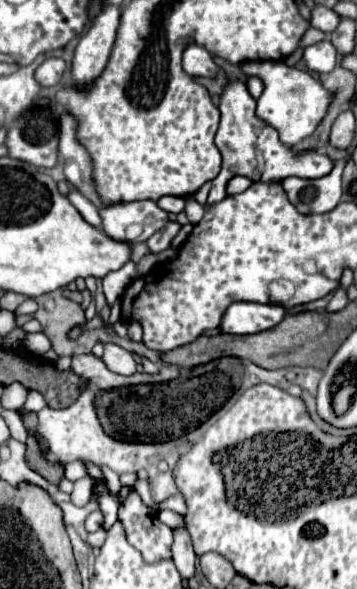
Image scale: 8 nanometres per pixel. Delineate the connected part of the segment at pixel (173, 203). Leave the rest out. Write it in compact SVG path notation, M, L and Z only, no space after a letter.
M164 195L158 199L158 205L168 211L168 213L180 213L184 211L184 199L182 197L174 197L174 195Z

